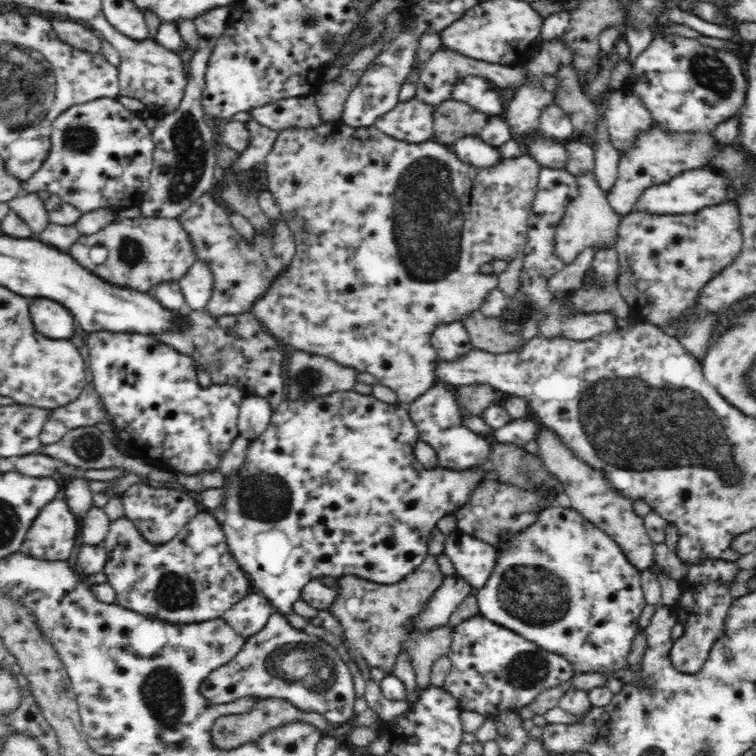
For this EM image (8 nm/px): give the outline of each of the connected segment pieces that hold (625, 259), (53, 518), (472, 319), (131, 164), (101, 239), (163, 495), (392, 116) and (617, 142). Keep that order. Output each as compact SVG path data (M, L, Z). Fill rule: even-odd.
M724 200L720 204L702 208L693 215L648 215L646 212L632 210L623 215L616 240L614 250L620 265L616 285L626 301L627 311L641 322L652 312L654 324L662 329L663 325L695 300L696 293L711 277L739 255L743 244L739 208L736 202Z
M54 498L54 500L48 501L39 510L38 516L31 521L19 551L24 555L30 555L40 560L67 561L72 554L72 550L76 548L76 540L78 540L80 534L78 525L79 522L69 508L68 502L60 500L60 498Z
M479 310L462 316L461 322L476 349L491 353L510 352L522 344L520 333L504 331L498 318L482 316Z
M112 97L84 101L54 120L50 154L40 170L22 182L22 192L58 194L82 214L104 208L118 210L148 190L155 148L141 114L126 110Z
M146 217L146 220L118 218L94 234L81 235L67 252L102 280L150 294L160 283L179 281L196 261L193 242L180 221L162 217ZM94 246L102 246L108 252L102 264L96 264L90 258L90 250Z
M142 483L130 486L119 497L124 505L125 517L133 521L141 535L150 543L160 545L172 540L181 528L198 513L196 500L186 494L186 490L153 488Z
M416 98L399 104L375 120L374 126L395 139L420 144L433 140L435 108Z
M627 87L612 91L603 118L609 139L619 151L632 148L638 134L656 125L651 112L644 108L644 104Z

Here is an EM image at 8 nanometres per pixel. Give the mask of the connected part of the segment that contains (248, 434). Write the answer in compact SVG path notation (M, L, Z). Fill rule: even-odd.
M252 394L246 395L237 418L239 435L250 441L259 438L270 425L272 413L273 408L268 400Z

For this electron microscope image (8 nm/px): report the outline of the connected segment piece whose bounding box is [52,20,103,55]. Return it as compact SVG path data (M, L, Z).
M52 22L53 30L58 38L68 45L84 52L90 52L92 55L97 55L101 52L103 40L98 34L91 32L88 28L84 28L82 24L76 22Z

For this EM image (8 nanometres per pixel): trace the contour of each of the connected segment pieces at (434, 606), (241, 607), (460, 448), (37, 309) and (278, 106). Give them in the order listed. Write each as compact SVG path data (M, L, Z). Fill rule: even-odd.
M445 576L438 591L424 610L424 614L416 620L416 624L422 629L430 629L431 626L445 625L456 607L476 590L466 581L457 576Z
M257 592L242 597L222 617L238 634L248 638L257 633L274 612L276 610L271 602Z
M440 380L436 382L416 400L406 405L409 415L420 434L420 441L427 442L434 448L438 465L450 469L470 469L481 466L486 473L486 462L490 460L491 445L480 433L471 431L462 421L462 406L456 398L456 387Z
M34 297L29 300L30 318L35 329L54 340L74 338L74 315L58 301Z
M312 96L288 98L254 108L252 118L280 132L292 127L312 128L322 123L320 109Z

